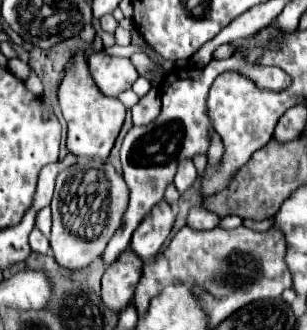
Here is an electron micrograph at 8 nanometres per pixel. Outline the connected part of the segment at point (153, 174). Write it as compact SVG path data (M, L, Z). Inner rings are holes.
M239 51L239 53L235 53L235 55L231 55L229 59L213 59L205 69L197 69L197 67L177 67L177 69L173 69L171 73L167 73L167 77L165 77L165 81L163 81L163 85L161 85L161 101L163 101L163 109L161 109L161 115L153 121L153 123L149 123L149 125L143 125L143 127L133 127L127 135L125 135L125 141L123 141L123 147L121 147L121 163L123 163L123 177L127 179L127 185L129 185L129 189L131 189L131 201L129 201L129 209L127 209L127 215L125 215L125 219L123 219L123 227L113 235L113 239L111 239L111 243L107 245L107 249L105 249L105 253L103 253L103 261L105 261L105 267L109 267L109 265L113 265L117 259L119 259L119 255L123 253L123 251L127 251L127 245L129 245L129 241L131 241L131 235L133 235L133 231L137 229L137 225L141 223L141 219L163 199L163 193L165 193L165 189L167 189L167 185L169 183L173 183L173 177L175 177L175 173L177 173L177 163L179 161L185 161L185 159L193 159L195 155L205 155L207 153L207 149L209 149L209 115L207 115L207 95L209 95L209 87L211 87L211 83L213 83L213 79L217 77L217 75L221 75L223 71L229 71L229 69L233 69L233 71L239 71L239 73L245 73L245 75L249 75L249 79L251 79L251 75L253 75L253 69L259 69L261 65L259 63L249 63L247 61L247 57Z

